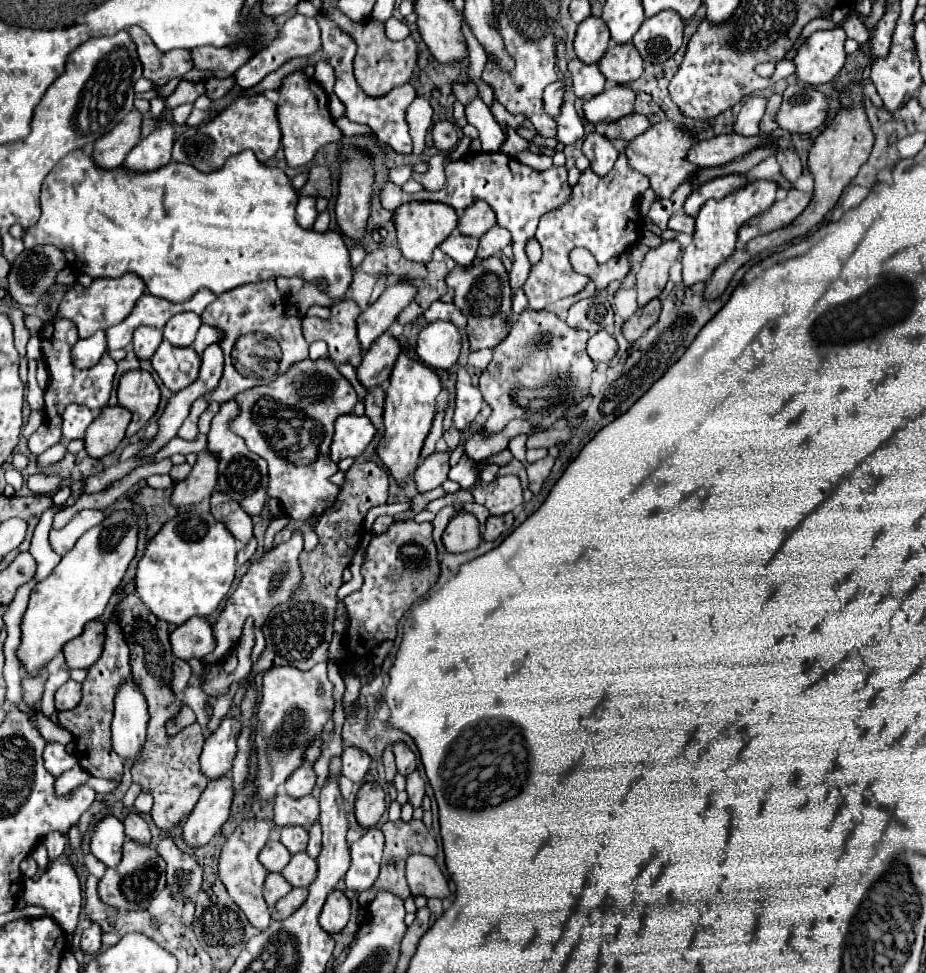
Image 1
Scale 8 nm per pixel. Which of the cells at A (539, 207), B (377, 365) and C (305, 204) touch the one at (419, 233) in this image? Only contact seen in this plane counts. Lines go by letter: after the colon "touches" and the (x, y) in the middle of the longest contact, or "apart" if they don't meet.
A: touches (431, 201)
B: apart
C: apart

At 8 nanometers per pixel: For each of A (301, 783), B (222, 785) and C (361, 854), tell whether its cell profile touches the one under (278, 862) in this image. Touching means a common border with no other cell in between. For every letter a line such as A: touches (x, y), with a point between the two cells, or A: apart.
A: apart
B: apart
C: apart

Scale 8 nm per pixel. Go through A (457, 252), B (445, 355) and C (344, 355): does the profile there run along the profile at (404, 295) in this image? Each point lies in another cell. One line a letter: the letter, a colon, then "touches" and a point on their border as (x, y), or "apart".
A: apart
B: apart
C: touches (357, 333)

